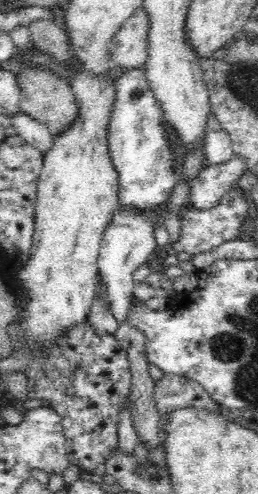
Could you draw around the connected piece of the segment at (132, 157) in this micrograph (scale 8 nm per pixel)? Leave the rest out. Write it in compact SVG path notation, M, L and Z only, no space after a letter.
M129 69L117 79L117 93L108 127L108 149L119 178L118 207L136 211L157 209L163 205L179 180L175 171L175 151L167 140L163 112L151 92L145 72Z

